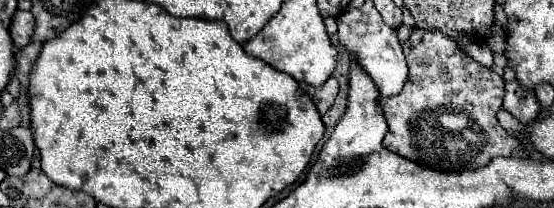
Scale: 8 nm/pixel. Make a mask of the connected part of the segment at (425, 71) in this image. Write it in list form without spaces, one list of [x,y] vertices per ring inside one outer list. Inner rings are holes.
[[[415,29],[409,41],[403,43],[403,53],[409,65],[409,85],[405,85],[397,97],[379,97],[379,107],[383,107],[389,125],[383,145],[389,151],[419,165],[445,171],[479,169],[495,157],[511,157],[517,151],[519,141],[497,121],[505,83],[493,69],[471,59],[451,37],[437,29]],[[439,127],[465,137],[463,141],[467,141],[467,145],[457,147],[459,155],[441,155],[447,145],[435,145]],[[469,151],[475,151],[475,155],[469,155]]]

